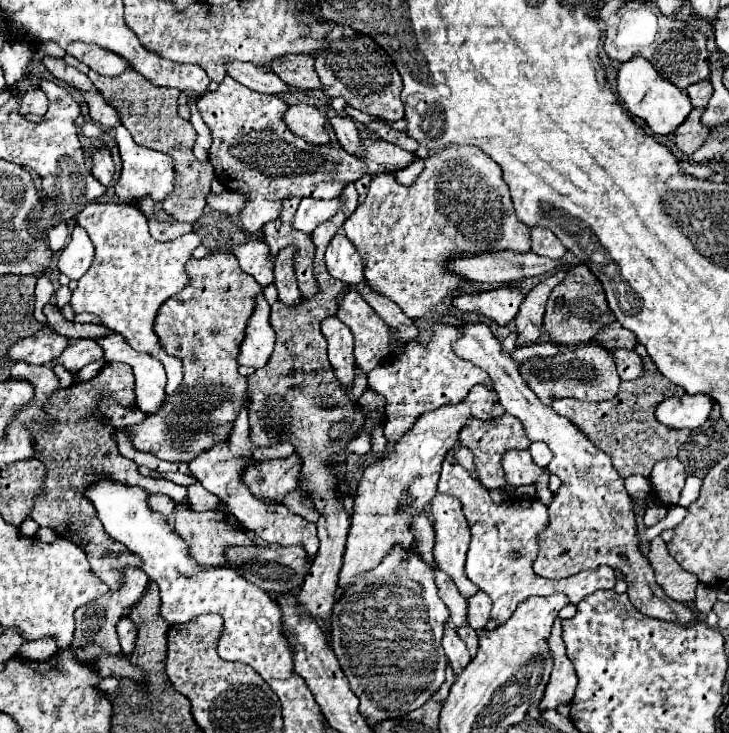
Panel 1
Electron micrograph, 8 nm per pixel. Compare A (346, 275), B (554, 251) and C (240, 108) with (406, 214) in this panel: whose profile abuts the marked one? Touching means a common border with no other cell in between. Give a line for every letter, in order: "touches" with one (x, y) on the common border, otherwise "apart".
A: touches (357, 251)
B: touches (529, 238)
C: touches (382, 173)

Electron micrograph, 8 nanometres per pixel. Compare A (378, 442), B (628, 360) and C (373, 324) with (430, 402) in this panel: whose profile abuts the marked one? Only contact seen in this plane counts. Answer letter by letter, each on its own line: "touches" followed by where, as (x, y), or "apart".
A: touches (383, 432)
B: apart
C: touches (379, 364)

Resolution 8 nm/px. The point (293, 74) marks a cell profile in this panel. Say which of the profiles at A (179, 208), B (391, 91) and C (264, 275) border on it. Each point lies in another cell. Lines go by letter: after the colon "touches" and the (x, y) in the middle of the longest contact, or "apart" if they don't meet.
A: apart
B: touches (316, 71)
C: apart

